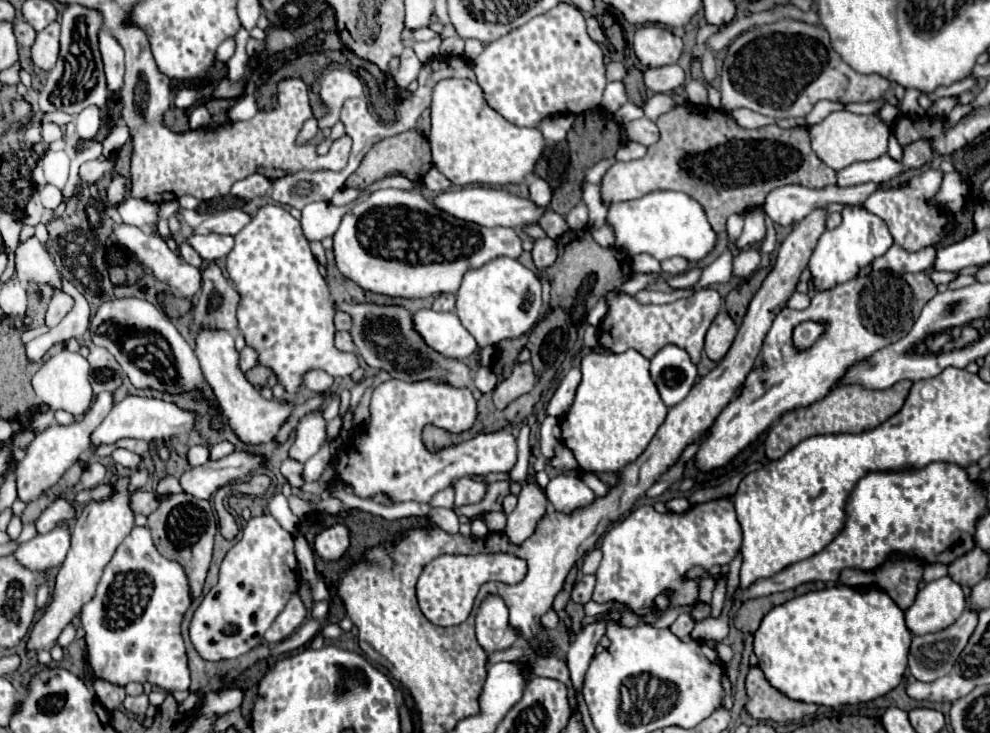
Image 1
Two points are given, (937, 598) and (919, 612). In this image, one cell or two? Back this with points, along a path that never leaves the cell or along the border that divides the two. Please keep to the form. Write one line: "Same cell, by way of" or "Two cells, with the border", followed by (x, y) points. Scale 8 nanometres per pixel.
Same cell, by way of (924, 606)

